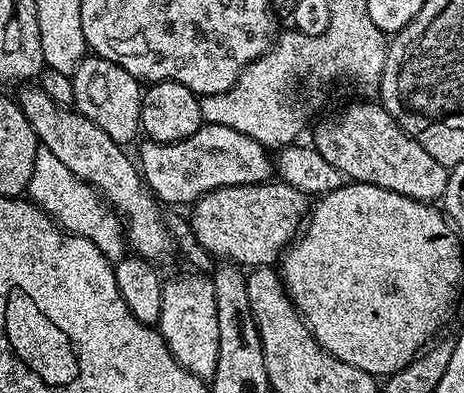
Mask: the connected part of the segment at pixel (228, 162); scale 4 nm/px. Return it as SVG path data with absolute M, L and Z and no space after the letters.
M204 124L185 140L163 144L157 140L145 139L143 143L144 145L140 148L140 156L138 155L140 175L152 195L164 206L168 206L168 204L188 206L216 188L262 184L271 181L274 176L274 160L269 149L264 148L246 134L238 134L238 130L230 130L230 126Z

